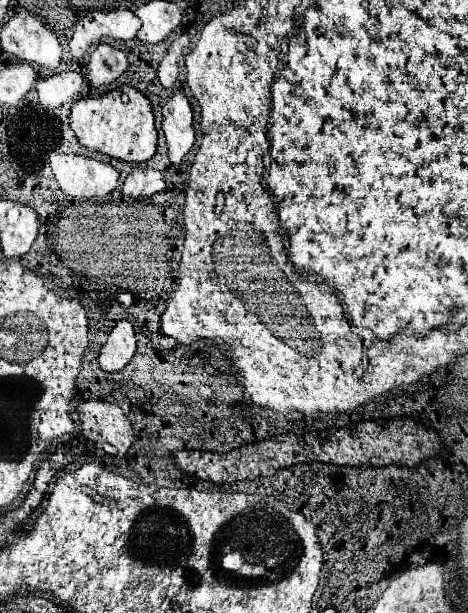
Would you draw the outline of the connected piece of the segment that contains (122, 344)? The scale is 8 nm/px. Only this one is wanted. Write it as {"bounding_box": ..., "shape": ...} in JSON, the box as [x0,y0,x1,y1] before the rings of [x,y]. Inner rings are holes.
{"bounding_box":[98,321,136,373],"shape":[[[120,321],[108,335],[108,341],[104,343],[104,347],[100,349],[100,355],[98,355],[100,369],[106,373],[124,369],[134,357],[134,351],[136,351],[136,337],[134,337],[132,323]]]}

